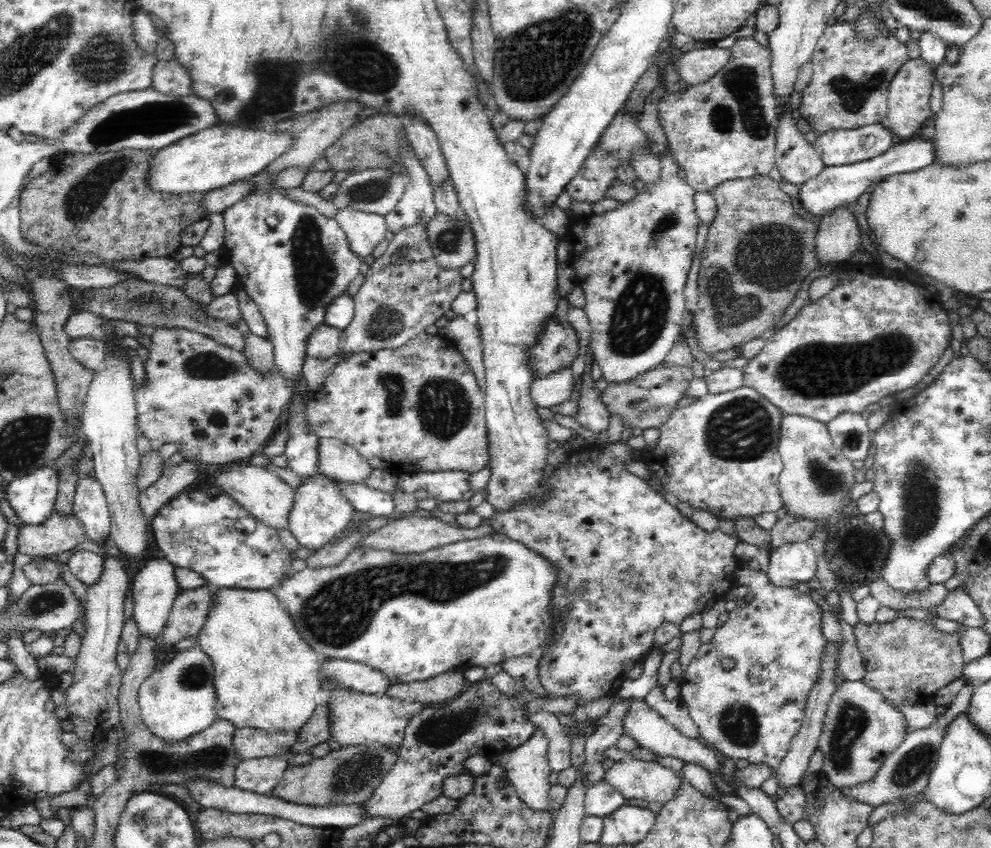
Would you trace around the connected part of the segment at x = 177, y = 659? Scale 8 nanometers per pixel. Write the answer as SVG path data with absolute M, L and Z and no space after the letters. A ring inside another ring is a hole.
M195 644L184 652L171 654L172 660L144 679L138 692L142 723L156 739L166 744L186 740L208 728L217 718L214 668L210 658Z

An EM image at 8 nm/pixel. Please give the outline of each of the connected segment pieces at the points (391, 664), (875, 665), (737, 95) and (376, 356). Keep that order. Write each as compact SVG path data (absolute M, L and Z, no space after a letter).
M497 533L484 538L460 540L420 553L396 553L386 552L383 549L356 547L340 564L333 565L332 568L306 568L303 571L293 572L291 577L282 581L274 591L280 603L289 612L298 633L312 651L318 654L321 663L324 659L339 659L366 664L373 670L388 675L391 685L394 685L428 680L451 669L454 670L470 660L475 661L476 666L486 669L489 666L502 665L506 660L537 653L550 636L553 618L549 605L552 604L554 586L556 586L556 567L552 566L548 559L526 545Z
M904 616L899 620L884 624L876 621L872 624L856 622L853 632L854 645L864 659L865 672L861 682L880 693L884 697L884 701L892 705L898 712L905 705L918 705L918 702L924 700L926 693L935 694L939 689L953 682L954 679L961 677L965 661L958 633L946 633L932 623Z
M737 37L730 48L730 60L712 80L690 85L686 94L666 96L658 111L664 118L666 136L673 160L686 173L688 185L695 192L710 192L726 180L768 175L775 168L775 89L771 77L771 52L766 45L751 37Z
M422 332L417 334L412 340L398 348L381 348L375 351L354 353L334 365L328 378L324 380L324 386L316 394L311 396L310 406L306 408L306 415L310 429L320 438L336 438L342 442L353 446L368 463L375 468L390 470L392 474L400 476L415 472L438 472L446 470L456 470L460 472L475 473L487 466L490 456L487 455L487 425L485 420L485 391L482 391L476 374L465 361L463 354L448 339L439 334L429 335Z

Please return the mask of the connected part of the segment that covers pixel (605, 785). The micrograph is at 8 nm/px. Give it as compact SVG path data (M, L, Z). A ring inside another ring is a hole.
M606 779L599 780L587 788L584 804L586 814L604 818L624 805L625 799L620 791L612 787L612 783Z

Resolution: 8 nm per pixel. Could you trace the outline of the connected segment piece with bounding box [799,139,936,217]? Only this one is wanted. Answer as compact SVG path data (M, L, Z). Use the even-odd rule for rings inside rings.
M912 139L903 144L894 145L884 154L880 154L880 156L876 156L871 160L843 164L838 167L825 167L818 176L814 176L800 187L800 203L806 210L816 216L823 217L828 212L840 208L838 204L842 204L842 202L848 202L848 200L857 202L856 198L868 188L870 182L880 182L880 178L904 174L904 172L916 172L922 168L927 168L934 162L935 158L936 150L935 146L932 145L932 140Z

